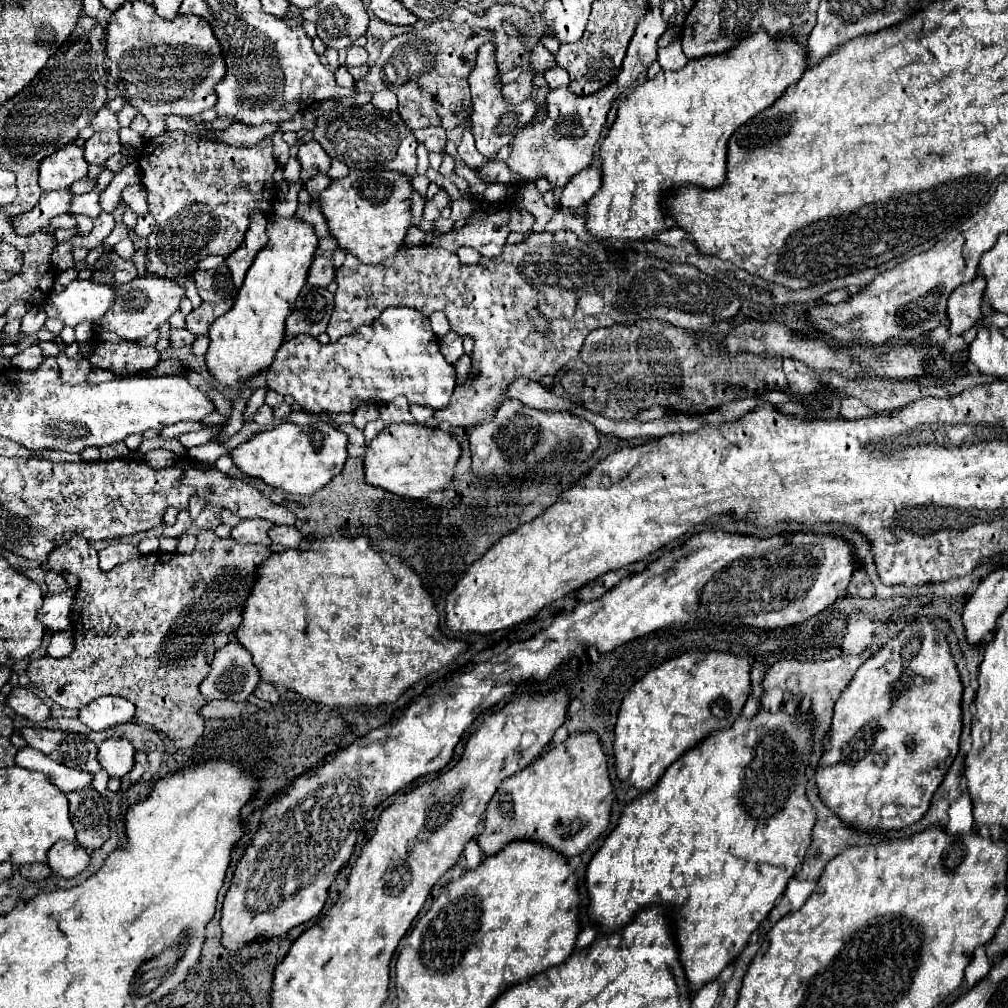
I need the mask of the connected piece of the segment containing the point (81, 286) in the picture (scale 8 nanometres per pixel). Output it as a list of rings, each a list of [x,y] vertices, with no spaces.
[[[74,278],[62,294],[50,296],[44,310],[48,318],[60,318],[68,326],[76,326],[82,320],[96,322],[112,306],[114,292],[116,286]]]

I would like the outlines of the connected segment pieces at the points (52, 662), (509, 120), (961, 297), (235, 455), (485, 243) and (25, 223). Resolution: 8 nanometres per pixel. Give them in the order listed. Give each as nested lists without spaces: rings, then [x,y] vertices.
[[[202,530],[198,534],[198,542],[196,542],[196,548],[190,552],[190,554],[168,554],[168,552],[152,552],[152,554],[146,554],[146,556],[140,556],[136,560],[130,560],[126,564],[118,564],[114,566],[112,570],[104,572],[100,566],[98,566],[98,552],[88,544],[86,538],[82,536],[74,536],[68,540],[68,544],[56,548],[54,552],[50,552],[48,556],[48,562],[52,564],[52,568],[56,572],[62,572],[62,574],[76,574],[78,578],[78,590],[76,590],[76,596],[74,596],[74,602],[72,602],[72,626],[74,626],[74,650],[68,658],[62,658],[62,660],[56,660],[56,658],[50,658],[50,656],[44,656],[40,660],[32,660],[28,664],[28,676],[30,680],[42,688],[46,692],[48,698],[52,698],[56,704],[60,704],[62,708],[74,708],[74,710],[80,710],[80,706],[86,706],[90,704],[92,700],[100,698],[100,696],[122,696],[126,700],[130,700],[134,706],[136,706],[136,712],[134,712],[134,718],[146,726],[152,726],[154,730],[162,732],[176,748],[192,748],[198,738],[202,736],[202,730],[204,730],[204,718],[198,714],[198,710],[202,708],[202,704],[206,704],[206,700],[202,698],[200,690],[198,690],[198,684],[206,678],[210,666],[208,662],[212,660],[214,652],[222,646],[228,644],[230,640],[230,632],[232,628],[236,628],[240,622],[242,622],[242,608],[244,608],[244,602],[250,594],[250,588],[254,584],[254,572],[256,568],[270,556],[270,548],[266,546],[244,546],[244,544],[238,544],[234,538],[218,538],[214,534],[214,530]]]
[[[482,44],[478,48],[476,66],[468,76],[468,84],[470,84],[470,94],[472,94],[470,120],[472,120],[472,134],[476,138],[476,150],[492,158],[502,146],[512,142],[520,126],[526,126],[526,122],[534,118],[537,105],[530,99],[524,101],[523,104],[510,104],[502,96],[502,82],[500,82],[500,74],[496,68],[496,58],[494,58],[494,44]]]
[[[976,276],[974,282],[966,286],[954,288],[954,294],[948,298],[948,318],[950,318],[950,334],[962,334],[970,330],[982,316],[980,304],[986,288],[984,276]]]
[[[290,422],[278,424],[272,430],[260,432],[252,436],[248,442],[236,446],[234,450],[228,451],[220,442],[208,442],[196,448],[188,450],[188,456],[198,462],[213,465],[218,458],[230,455],[234,464],[246,474],[260,478],[264,484],[272,488],[280,488],[290,494],[302,494],[310,496],[322,486],[326,486],[336,474],[340,474],[348,454],[346,454],[348,436],[336,430],[330,424],[308,424],[308,426],[296,426]]]
[[[498,204],[496,208],[492,208],[492,212],[488,212],[488,216],[480,218],[478,216],[478,210],[472,214],[472,218],[464,224],[464,228],[460,232],[450,232],[450,234],[444,234],[444,236],[434,236],[431,233],[423,232],[418,227],[411,227],[405,238],[404,245],[408,247],[419,246],[422,242],[428,242],[432,246],[442,246],[450,252],[456,252],[458,248],[462,246],[468,246],[468,248],[474,248],[476,252],[480,252],[482,256],[486,258],[496,258],[498,254],[502,254],[504,246],[506,246],[506,238],[510,234],[510,228],[508,228],[508,220],[510,220],[510,214],[508,214],[508,204]]]
[[[56,190],[50,194],[42,192],[40,202],[30,212],[24,212],[24,214],[18,214],[12,218],[14,232],[18,232],[22,236],[30,236],[30,234],[36,234],[38,230],[48,228],[48,224],[54,216],[68,212],[72,198],[74,196],[70,194],[70,190]]]

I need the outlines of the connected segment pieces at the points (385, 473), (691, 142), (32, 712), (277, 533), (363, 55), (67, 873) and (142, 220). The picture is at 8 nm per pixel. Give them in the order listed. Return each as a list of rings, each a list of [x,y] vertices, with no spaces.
[[[386,424],[380,434],[366,444],[366,454],[364,454],[364,480],[370,486],[378,486],[386,492],[404,496],[404,498],[414,498],[414,500],[424,500],[430,492],[442,490],[446,484],[452,480],[454,464],[460,458],[460,444],[450,436],[444,434],[440,428],[426,428],[422,424]]]
[[[756,30],[750,38],[744,38],[734,50],[726,52],[726,54],[712,54],[710,58],[698,58],[694,62],[688,62],[682,70],[678,72],[664,72],[660,70],[654,78],[646,80],[644,84],[636,86],[636,90],[632,94],[628,94],[620,106],[618,106],[618,116],[608,132],[608,136],[604,138],[602,146],[600,146],[600,158],[602,158],[602,186],[600,190],[596,192],[596,196],[586,204],[588,208],[588,214],[586,214],[586,228],[590,234],[594,234],[596,238],[600,240],[618,240],[618,242],[638,242],[638,240],[648,240],[652,236],[656,236],[658,232],[662,230],[668,230],[670,228],[670,220],[668,216],[664,214],[664,206],[662,206],[662,200],[664,200],[664,194],[668,190],[672,190],[674,186],[686,186],[686,184],[696,184],[696,186],[702,186],[702,188],[718,188],[724,178],[726,178],[726,142],[728,138],[736,132],[738,126],[742,126],[746,120],[754,118],[756,114],[760,114],[762,110],[770,108],[784,92],[788,86],[796,84],[802,74],[806,70],[806,46],[804,46],[804,38],[796,38],[796,36],[790,36],[790,34],[784,34],[784,36],[778,36],[778,38],[772,38],[770,34],[766,34],[766,30]]]
[[[18,686],[10,692],[8,706],[28,720],[46,720],[50,716],[50,708],[30,688],[24,686]]]
[[[272,526],[268,530],[268,536],[282,548],[298,548],[298,544],[302,542],[302,536],[294,526]]]
[[[350,46],[346,52],[346,66],[362,66],[368,62],[368,52],[360,46]]]
[[[56,842],[48,850],[48,866],[62,878],[74,878],[90,862],[88,852],[76,842]]]
[[[140,214],[136,220],[136,226],[134,226],[134,234],[140,238],[146,238],[152,232],[152,228],[154,228],[152,214]]]

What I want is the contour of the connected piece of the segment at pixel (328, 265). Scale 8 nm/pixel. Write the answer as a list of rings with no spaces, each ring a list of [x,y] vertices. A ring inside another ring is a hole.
[[[322,252],[314,256],[314,262],[310,264],[310,274],[308,274],[308,284],[312,286],[322,286],[326,288],[334,280],[334,266],[332,260],[324,258]]]

